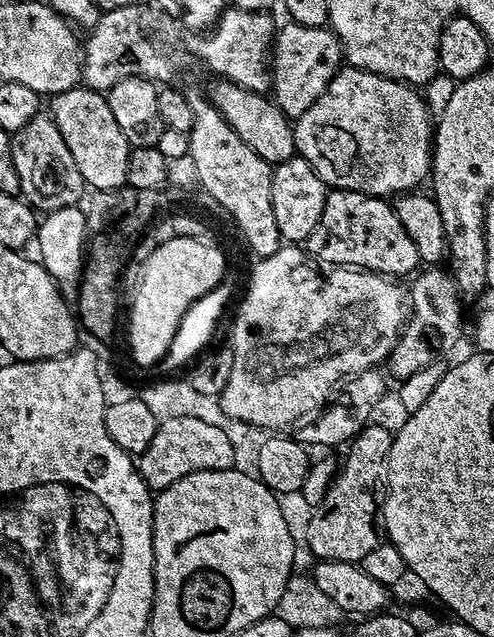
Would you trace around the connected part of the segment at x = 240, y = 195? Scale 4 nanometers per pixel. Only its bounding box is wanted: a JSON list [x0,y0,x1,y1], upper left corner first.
[188,97,283,258]

